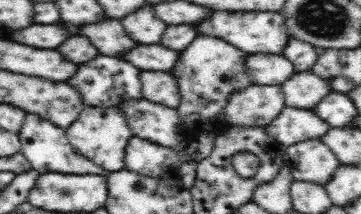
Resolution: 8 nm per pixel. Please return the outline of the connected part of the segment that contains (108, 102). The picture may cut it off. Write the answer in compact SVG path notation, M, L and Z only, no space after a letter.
M99 54L93 61L80 64L77 73L66 82L83 98L86 107L111 108L118 107L120 103L129 99L142 98L141 71L122 58Z

